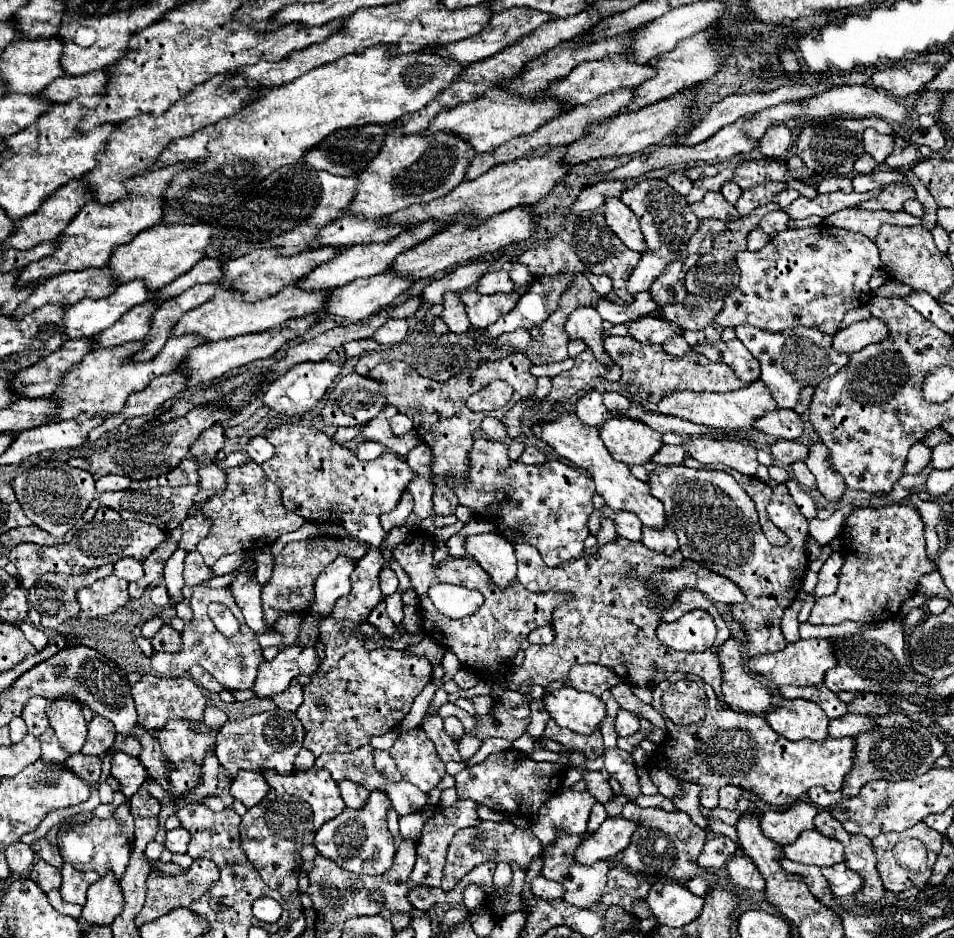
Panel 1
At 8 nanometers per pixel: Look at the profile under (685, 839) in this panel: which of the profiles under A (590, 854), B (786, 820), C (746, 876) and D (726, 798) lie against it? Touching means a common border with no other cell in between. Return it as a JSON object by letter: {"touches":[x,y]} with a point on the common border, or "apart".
{"A":{"touches":[631,835]},"B":"apart","C":"apart","D":"apart"}

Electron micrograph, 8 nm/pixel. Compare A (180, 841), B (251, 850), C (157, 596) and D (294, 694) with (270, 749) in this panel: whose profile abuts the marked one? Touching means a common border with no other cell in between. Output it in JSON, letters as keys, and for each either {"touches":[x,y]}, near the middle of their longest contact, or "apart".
{"A":"apart","B":{"touches":[277,772]},"C":"apart","D":{"touches":[285,710]}}

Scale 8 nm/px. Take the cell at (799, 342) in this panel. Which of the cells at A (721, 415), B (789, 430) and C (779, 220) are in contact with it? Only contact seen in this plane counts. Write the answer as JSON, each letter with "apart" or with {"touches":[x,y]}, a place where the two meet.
{"A":{"touches":[769,392]},"B":{"touches":[786,408]},"C":"apart"}

